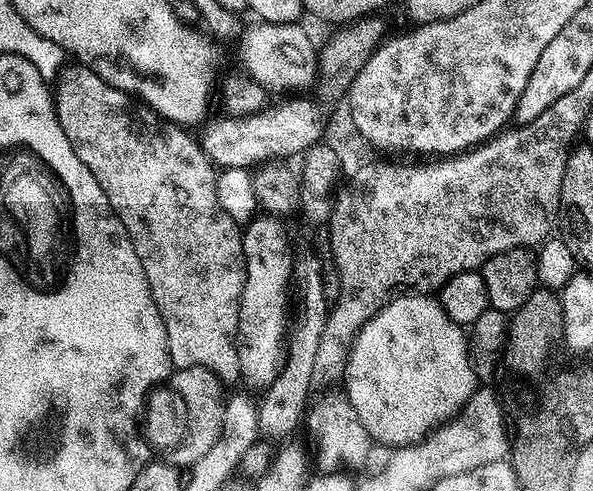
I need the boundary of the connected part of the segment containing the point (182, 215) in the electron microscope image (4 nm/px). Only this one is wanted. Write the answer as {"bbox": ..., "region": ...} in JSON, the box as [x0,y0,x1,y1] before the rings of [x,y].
{"bbox":[52,61,246,384],"region":[[[74,61],[69,65],[63,66],[58,72],[56,86],[52,91],[54,97],[54,108],[58,114],[60,125],[68,136],[68,142],[72,144],[72,149],[76,149],[76,157],[88,165],[92,177],[104,189],[104,197],[108,197],[108,205],[114,211],[116,217],[124,225],[132,245],[136,249],[136,257],[140,257],[140,265],[144,265],[144,277],[148,281],[148,289],[156,301],[156,309],[160,309],[160,317],[164,321],[164,329],[168,337],[168,353],[170,354],[170,365],[174,369],[188,369],[189,367],[203,367],[210,370],[223,384],[238,383],[241,380],[240,357],[238,356],[238,301],[242,297],[244,281],[246,280],[246,262],[242,252],[242,231],[240,225],[232,219],[221,208],[220,201],[217,200],[217,179],[219,172],[213,163],[204,153],[201,142],[189,135],[185,126],[170,122],[156,114],[151,107],[139,106],[139,111],[133,107],[131,96],[126,92],[108,85],[92,69],[82,66],[81,63]]]}

